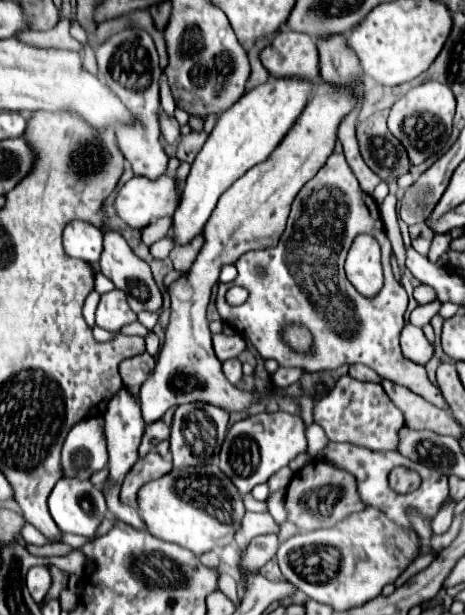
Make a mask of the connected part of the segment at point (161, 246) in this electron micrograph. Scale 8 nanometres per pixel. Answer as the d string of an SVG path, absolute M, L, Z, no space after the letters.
M164 236L162 240L158 240L150 246L150 252L154 258L166 258L172 248L174 248L174 244L170 244L170 236Z

